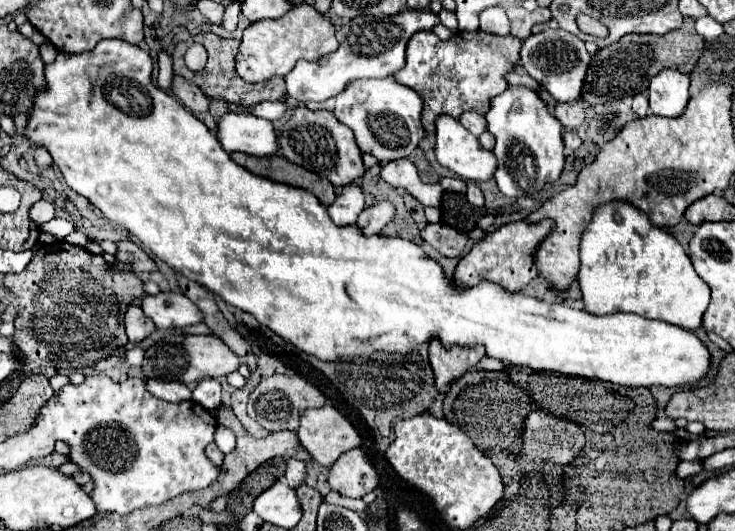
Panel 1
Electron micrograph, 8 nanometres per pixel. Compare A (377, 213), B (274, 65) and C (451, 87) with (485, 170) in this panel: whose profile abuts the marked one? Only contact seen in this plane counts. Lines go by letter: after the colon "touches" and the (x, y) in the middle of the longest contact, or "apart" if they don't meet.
A: apart
B: apart
C: touches (442, 114)

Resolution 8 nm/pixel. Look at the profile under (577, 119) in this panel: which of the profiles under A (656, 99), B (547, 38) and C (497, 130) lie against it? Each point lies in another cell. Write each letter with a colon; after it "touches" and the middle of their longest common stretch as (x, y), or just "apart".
A: apart
B: touches (569, 102)
C: touches (557, 119)

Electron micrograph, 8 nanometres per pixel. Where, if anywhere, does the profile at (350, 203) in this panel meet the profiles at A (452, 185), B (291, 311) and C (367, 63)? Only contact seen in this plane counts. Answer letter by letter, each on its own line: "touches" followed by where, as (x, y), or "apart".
A: apart
B: touches (334, 222)
C: apart

